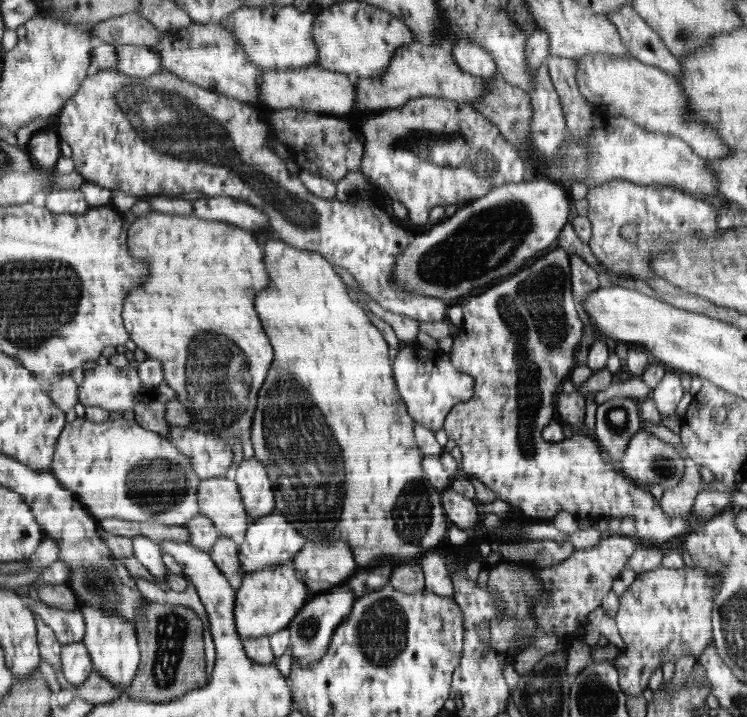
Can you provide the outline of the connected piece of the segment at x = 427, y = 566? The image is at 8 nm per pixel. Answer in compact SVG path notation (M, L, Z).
M428 552L426 556L422 556L422 560L418 561L422 571L424 571L425 590L444 596L444 598L453 598L454 585L450 578L449 570L446 569L444 556L437 552Z

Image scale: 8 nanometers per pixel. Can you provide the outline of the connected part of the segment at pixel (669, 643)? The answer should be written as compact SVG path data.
M700 565L684 566L679 569L660 566L636 575L636 580L628 586L622 596L619 596L619 609L615 618L626 648L616 659L608 661L617 670L619 686L625 695L634 696L644 692L651 678L659 675L664 664L679 662L682 657L693 657L698 660L704 653L713 642L711 612L714 606L714 594L718 592L716 589L718 582L720 577L708 575L708 571Z

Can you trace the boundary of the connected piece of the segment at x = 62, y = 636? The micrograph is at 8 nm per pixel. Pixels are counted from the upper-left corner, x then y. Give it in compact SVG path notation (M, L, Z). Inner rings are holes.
M30 596L26 598L26 604L32 611L38 613L40 616L38 620L50 625L60 645L83 642L87 632L87 623L82 611L64 611L58 608L50 608L46 603L37 602Z

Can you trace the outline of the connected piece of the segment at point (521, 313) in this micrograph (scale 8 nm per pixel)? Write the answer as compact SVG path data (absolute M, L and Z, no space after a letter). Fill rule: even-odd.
M558 246L518 270L516 276L495 282L483 294L467 297L461 306L463 323L453 337L450 362L461 373L474 377L474 396L453 406L443 426L447 437L462 451L460 470L482 481L498 499L531 520L549 522L558 512L570 512L577 522L585 519L590 525L598 518L634 518L636 536L651 546L689 534L696 523L691 516L670 517L660 507L660 499L624 480L618 470L608 470L600 444L591 436L578 430L562 442L548 442L542 437L544 426L554 422L558 388L576 366L574 354L584 339L583 318L572 300L570 281L570 258Z

